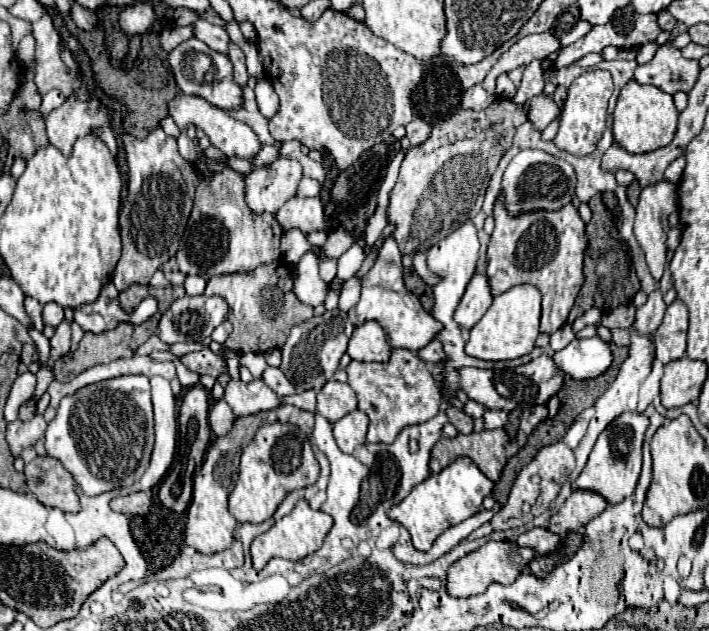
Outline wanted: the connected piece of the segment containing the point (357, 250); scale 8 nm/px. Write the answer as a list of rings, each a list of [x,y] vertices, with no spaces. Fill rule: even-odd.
[[[354,244],[346,254],[342,254],[338,258],[338,274],[336,274],[336,278],[338,280],[348,280],[350,276],[354,276],[360,270],[364,258],[366,258],[364,248],[360,244]]]

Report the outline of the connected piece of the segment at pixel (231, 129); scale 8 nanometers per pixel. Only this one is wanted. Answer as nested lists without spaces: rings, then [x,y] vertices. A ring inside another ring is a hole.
[[[178,94],[170,104],[168,104],[170,116],[174,118],[174,122],[180,126],[181,134],[177,138],[178,150],[181,156],[191,163],[195,163],[198,159],[197,152],[190,138],[186,134],[186,124],[194,122],[198,128],[202,128],[206,132],[206,136],[210,138],[212,146],[220,148],[226,156],[236,156],[236,158],[254,158],[262,144],[258,140],[258,136],[254,134],[254,130],[250,126],[246,126],[240,120],[234,120],[230,114],[222,112],[220,108],[214,108],[212,104],[206,104],[206,100],[198,98],[198,96],[186,96],[186,94]]]

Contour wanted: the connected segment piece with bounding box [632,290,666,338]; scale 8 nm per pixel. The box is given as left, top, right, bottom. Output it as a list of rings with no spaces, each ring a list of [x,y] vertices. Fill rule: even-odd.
[[[654,290],[648,296],[648,302],[636,310],[636,320],[632,328],[636,328],[638,332],[650,332],[652,338],[652,332],[656,332],[658,326],[662,324],[664,312],[666,312],[666,304],[662,300],[662,292]]]

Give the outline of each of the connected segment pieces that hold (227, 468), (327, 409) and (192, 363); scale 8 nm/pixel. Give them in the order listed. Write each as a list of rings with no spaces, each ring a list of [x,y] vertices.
[[[280,406],[276,410],[262,412],[262,414],[256,414],[256,416],[248,416],[246,420],[238,418],[234,422],[234,428],[226,436],[216,438],[216,442],[208,448],[204,464],[194,476],[192,504],[188,508],[186,530],[184,530],[184,540],[186,540],[188,546],[196,548],[202,554],[214,554],[214,552],[222,552],[222,550],[230,548],[230,544],[234,542],[236,518],[228,512],[228,494],[234,488],[232,478],[238,474],[238,464],[240,464],[242,450],[254,438],[260,424],[276,421],[284,422],[284,424],[290,422],[292,426],[298,426],[308,438],[312,436],[312,428],[314,428],[314,414],[312,412],[306,412],[306,410],[300,410],[300,408],[294,408],[294,406]]]
[[[328,380],[326,386],[318,392],[318,412],[332,424],[342,416],[354,412],[356,404],[358,400],[354,396],[354,390],[338,380]]]
[[[204,348],[200,352],[192,352],[192,354],[184,354],[180,356],[180,362],[192,370],[192,372],[198,372],[198,374],[210,374],[210,376],[218,376],[222,372],[226,372],[226,366],[224,362],[210,350],[210,348]]]

